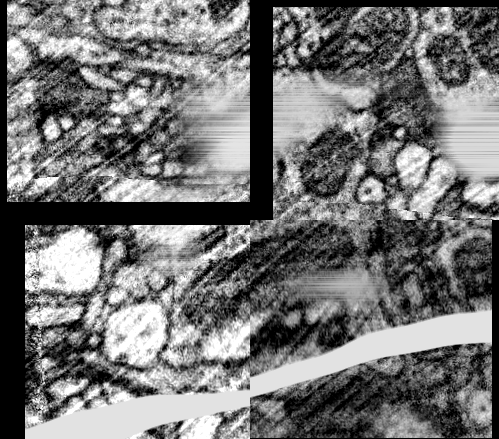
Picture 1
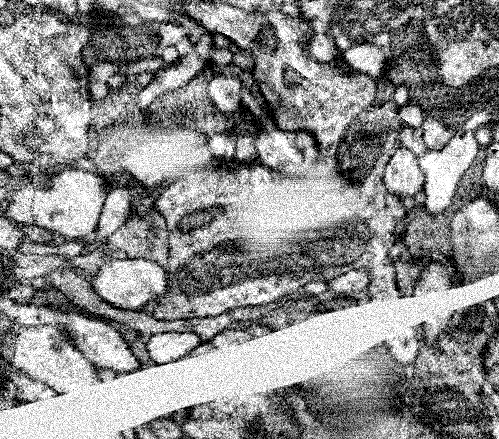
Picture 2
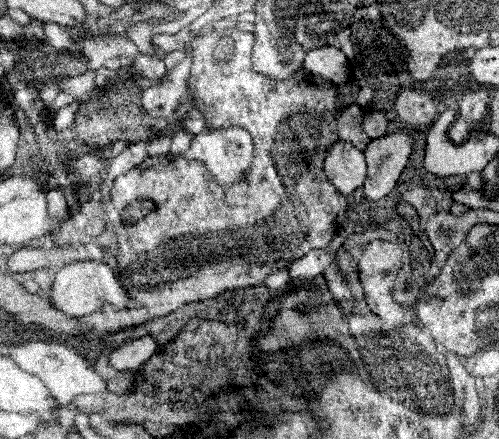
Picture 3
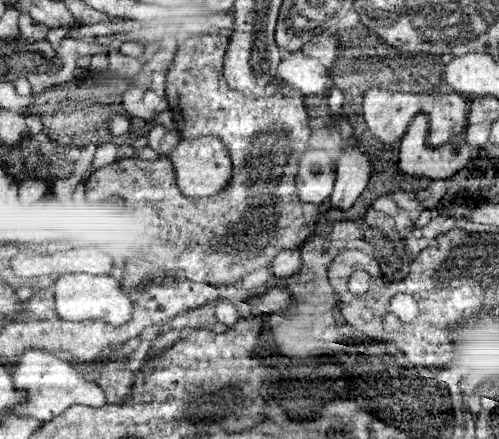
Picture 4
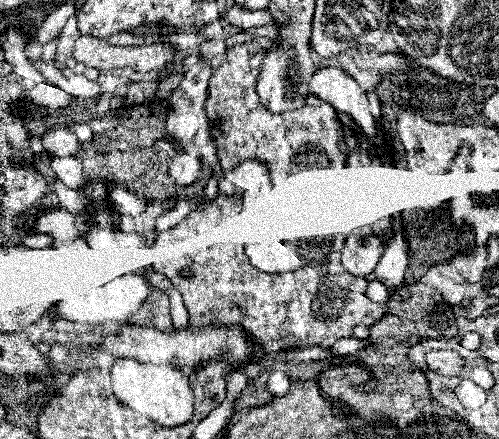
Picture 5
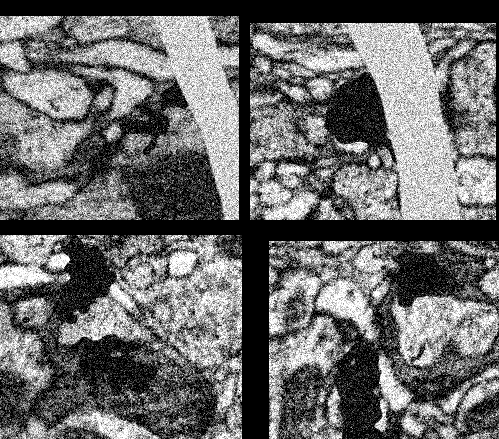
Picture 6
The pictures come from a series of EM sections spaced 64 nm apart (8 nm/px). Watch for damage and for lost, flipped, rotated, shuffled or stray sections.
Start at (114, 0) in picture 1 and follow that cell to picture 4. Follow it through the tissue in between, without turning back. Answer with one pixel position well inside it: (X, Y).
(127, 9)

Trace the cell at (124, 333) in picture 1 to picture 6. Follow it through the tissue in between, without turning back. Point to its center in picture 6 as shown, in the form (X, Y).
(59, 94)

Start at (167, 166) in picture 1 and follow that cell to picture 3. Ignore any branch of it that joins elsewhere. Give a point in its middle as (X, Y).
(160, 147)

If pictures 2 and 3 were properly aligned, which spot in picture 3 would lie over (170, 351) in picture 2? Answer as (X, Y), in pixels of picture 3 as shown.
(128, 361)

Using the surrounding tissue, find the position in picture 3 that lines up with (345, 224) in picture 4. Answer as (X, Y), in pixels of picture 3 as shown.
(374, 219)

